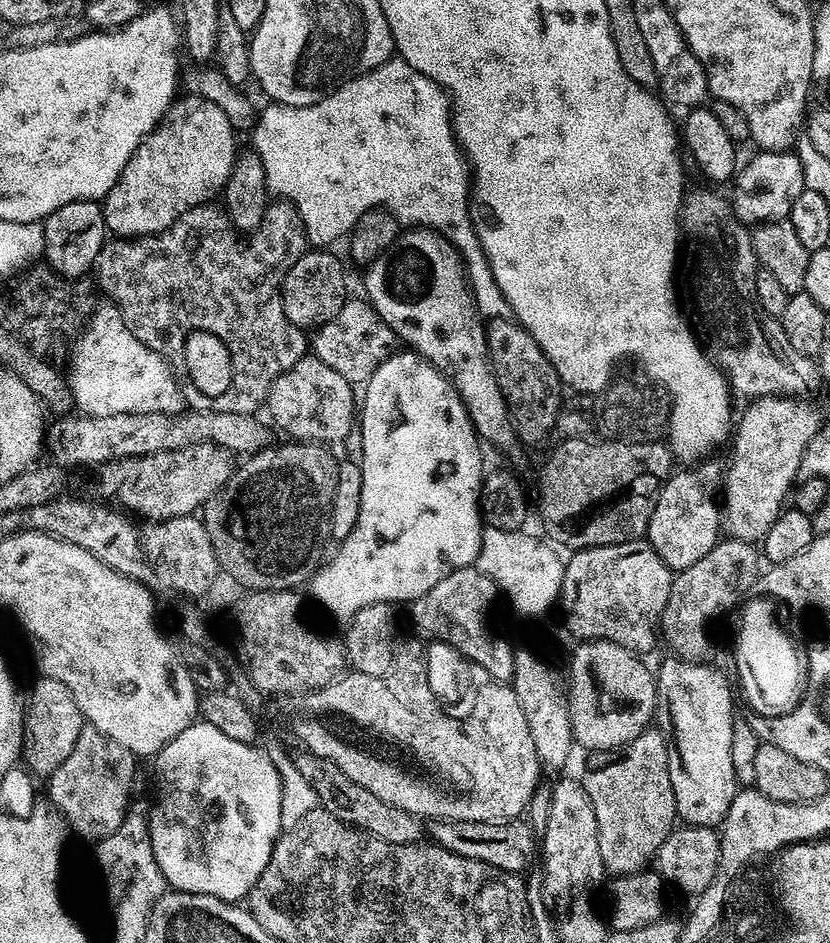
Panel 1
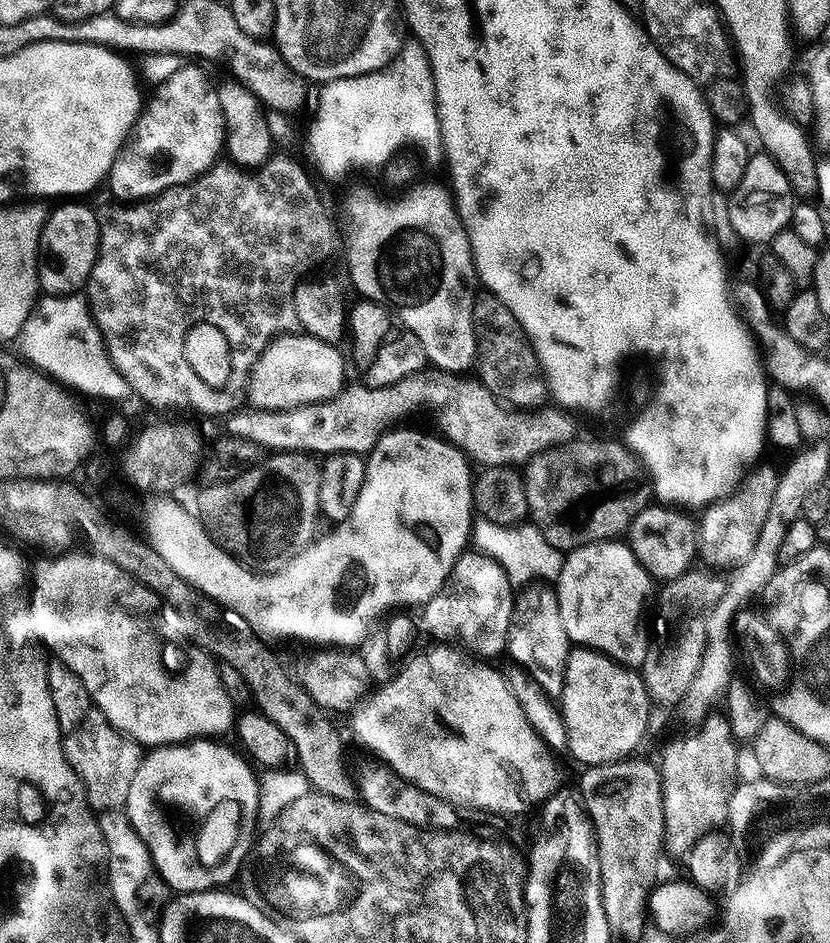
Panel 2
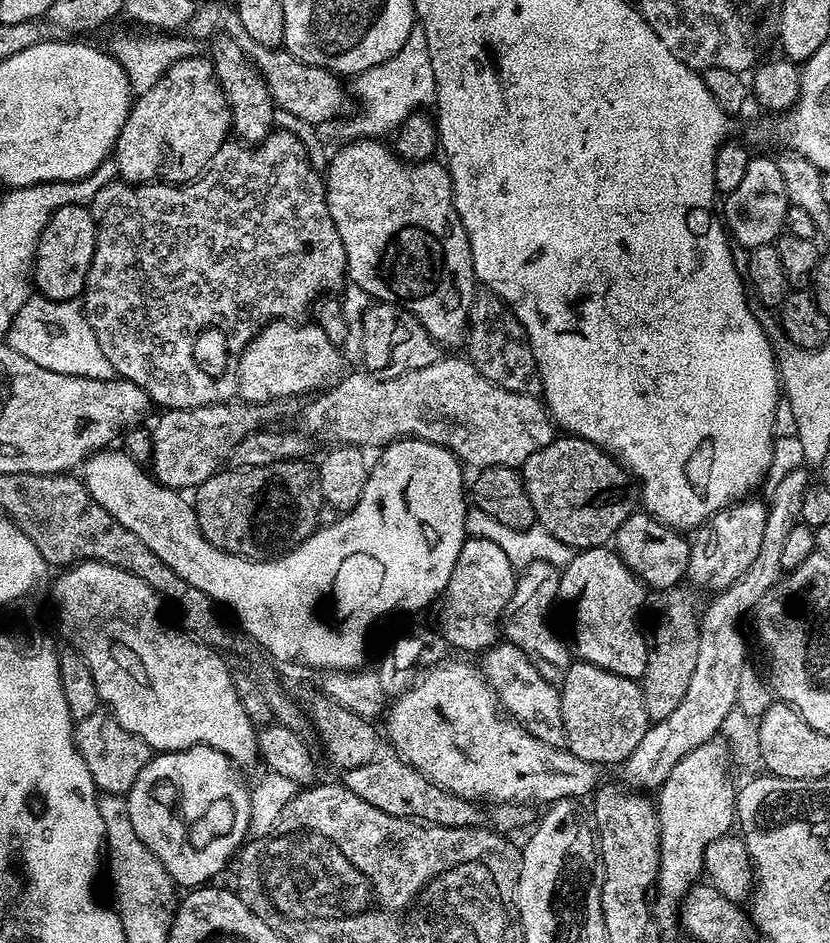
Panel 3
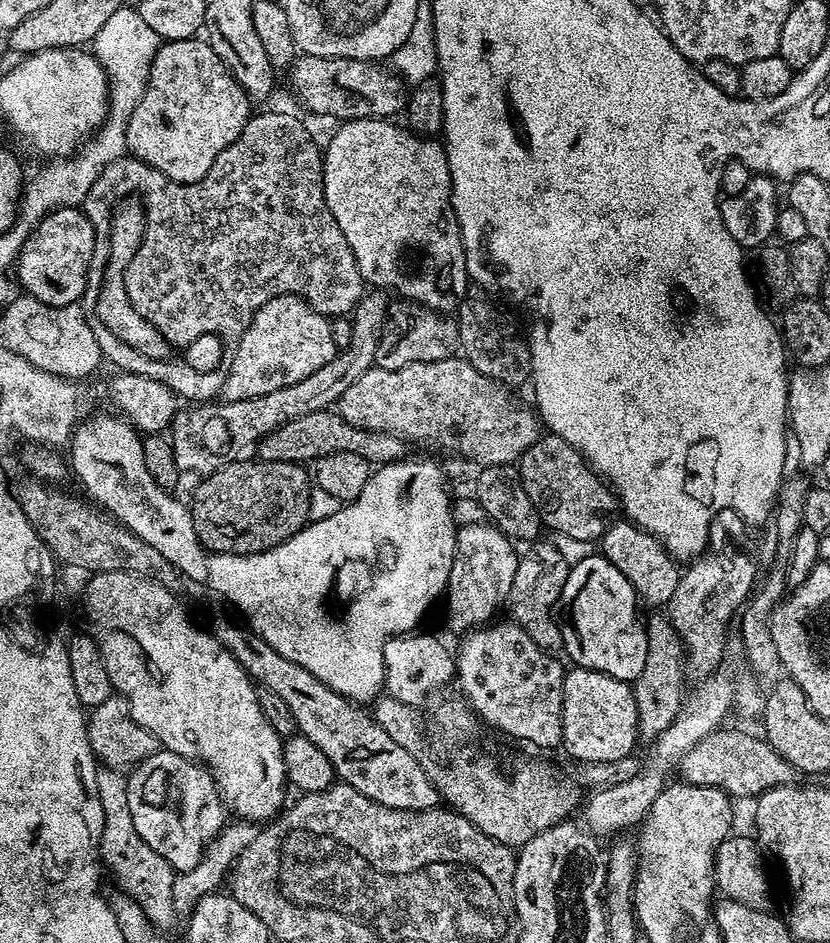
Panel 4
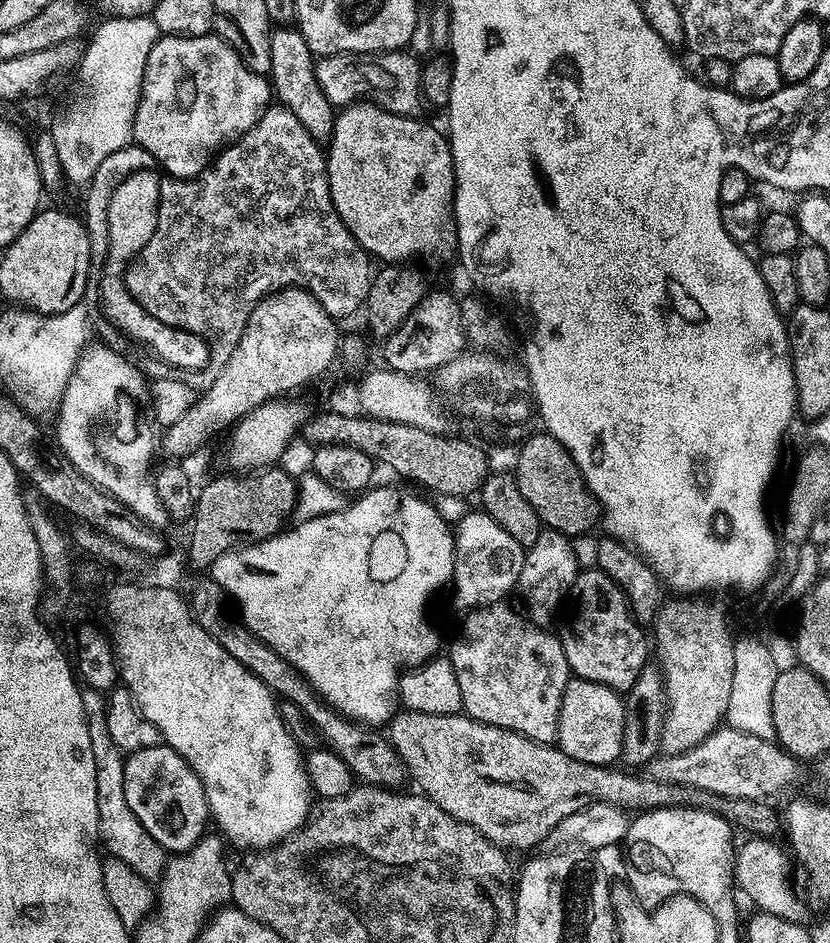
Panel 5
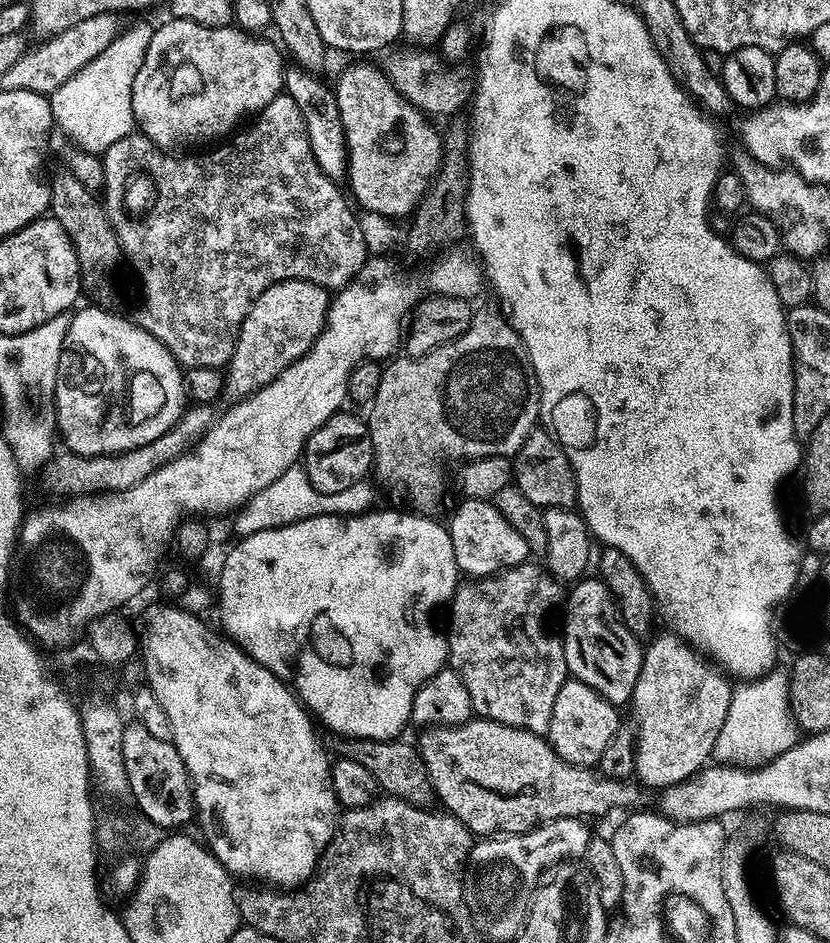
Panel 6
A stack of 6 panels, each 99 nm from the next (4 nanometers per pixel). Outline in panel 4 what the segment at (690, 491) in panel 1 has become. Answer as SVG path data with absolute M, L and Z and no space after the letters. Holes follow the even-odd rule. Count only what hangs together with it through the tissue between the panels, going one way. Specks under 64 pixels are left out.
M620 518L608 525L598 541L599 555L604 556L626 577L626 582L634 586L639 603L649 604L652 610L663 609L674 598L674 590L678 590L681 565L664 549L663 544L656 540L637 524Z

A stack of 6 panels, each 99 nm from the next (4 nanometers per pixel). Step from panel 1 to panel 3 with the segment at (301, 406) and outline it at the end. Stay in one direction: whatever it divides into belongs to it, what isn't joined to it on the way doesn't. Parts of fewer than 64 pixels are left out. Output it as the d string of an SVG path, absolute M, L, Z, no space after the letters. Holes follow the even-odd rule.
M288 318L273 319L265 324L247 344L243 345L239 353L241 354L240 361L237 364L235 361L234 379L239 399L246 404L262 404L284 396L300 398L303 397L303 392L315 393L323 389L329 383L327 380L339 370L340 356L336 352L339 352L337 345L332 344L330 338L326 338L326 334L322 334L322 330L317 328L315 323L291 324Z

